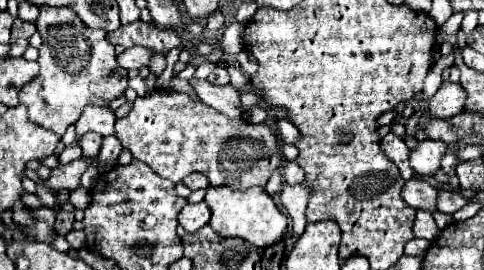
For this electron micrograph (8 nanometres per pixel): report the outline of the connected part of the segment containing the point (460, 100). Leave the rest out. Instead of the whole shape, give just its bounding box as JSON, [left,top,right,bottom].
[428,82,464,118]

